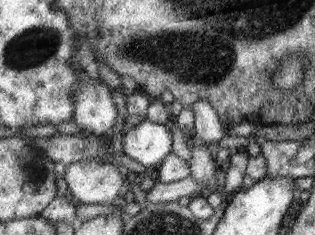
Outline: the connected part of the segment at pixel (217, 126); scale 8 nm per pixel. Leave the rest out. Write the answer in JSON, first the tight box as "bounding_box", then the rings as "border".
{"bounding_box":[189,101,225,143],"border":[[[197,101],[189,108],[193,111],[194,117],[193,135],[198,141],[219,143],[219,140],[225,136],[225,130],[216,108],[207,101]]]}

